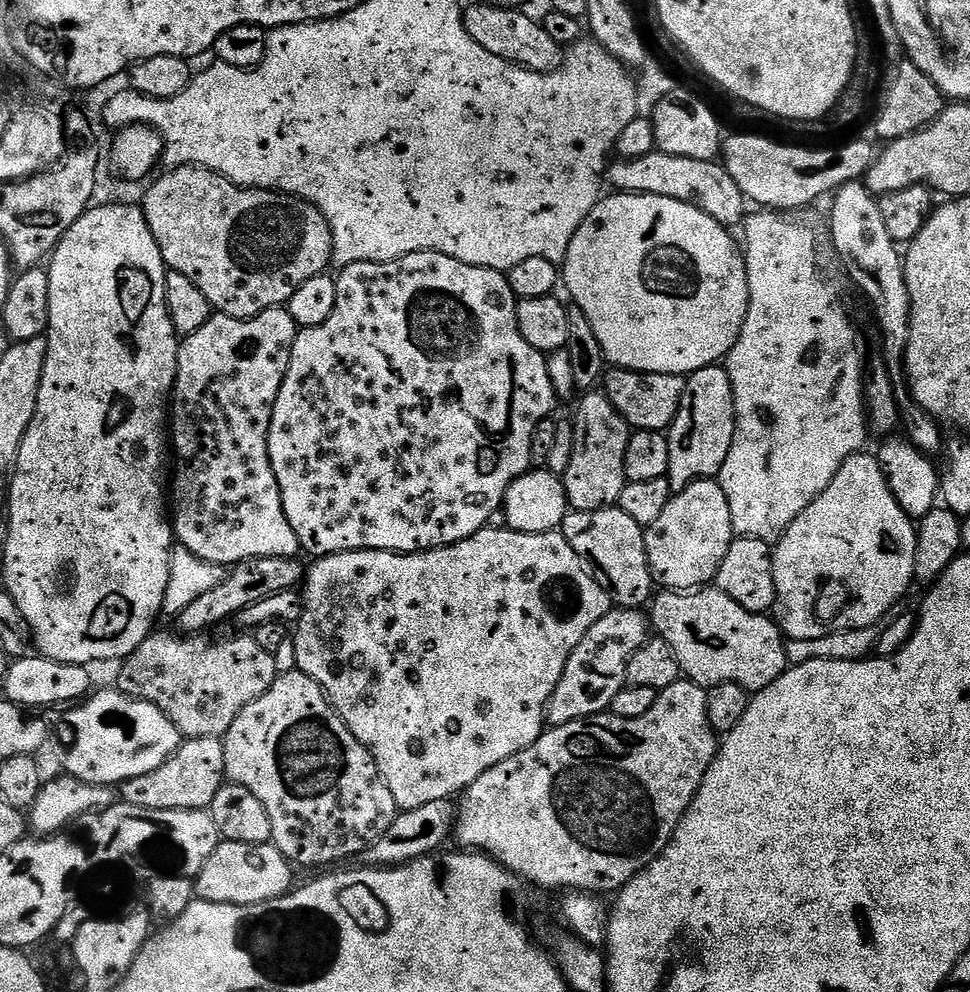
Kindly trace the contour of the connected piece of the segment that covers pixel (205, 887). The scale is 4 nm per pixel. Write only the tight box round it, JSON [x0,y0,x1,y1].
[194,839,293,906]

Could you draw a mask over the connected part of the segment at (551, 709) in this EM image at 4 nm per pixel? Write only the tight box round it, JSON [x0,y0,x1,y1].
[546,606,650,728]

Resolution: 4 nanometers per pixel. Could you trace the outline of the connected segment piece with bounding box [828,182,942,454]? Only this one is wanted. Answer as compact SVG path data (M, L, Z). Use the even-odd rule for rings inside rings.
M849 182L837 188L832 200L832 217L828 228L832 231L831 247L836 247L848 276L864 291L866 299L876 311L876 320L880 323L880 332L884 335L884 360L893 384L896 385L896 404L900 408L900 422L903 435L908 442L922 453L936 454L941 451L940 432L937 420L929 412L922 410L912 397L912 392L905 383L904 355L910 338L908 326L909 298L905 290L904 261L901 249L890 238L886 226L882 223L880 201L868 191L867 183Z

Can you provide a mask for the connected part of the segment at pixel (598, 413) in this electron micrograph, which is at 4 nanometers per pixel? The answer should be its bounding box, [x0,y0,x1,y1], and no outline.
[563,390,630,512]

